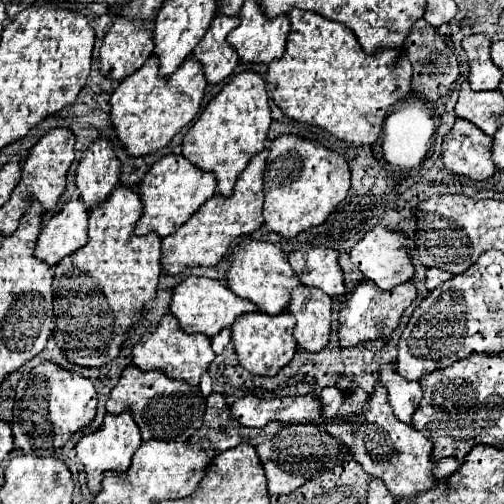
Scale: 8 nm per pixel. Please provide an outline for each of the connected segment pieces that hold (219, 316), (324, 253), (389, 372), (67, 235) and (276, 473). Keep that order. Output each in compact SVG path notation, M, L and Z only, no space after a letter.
M189 277L187 281L179 283L173 289L173 303L171 303L171 313L177 317L181 329L185 333L203 333L207 337L215 337L223 329L231 329L235 319L245 313L255 313L259 311L257 305L253 305L247 299L237 297L229 287L221 285L215 279L207 277Z
M299 245L289 253L289 263L307 287L317 287L329 297L345 295L343 271L339 267L339 253L329 247Z
M391 363L383 365L379 371L379 381L385 385L385 389L389 391L389 403L393 405L395 417L407 425L411 425L411 417L413 411L417 411L419 401L421 401L421 385L415 381L407 381L403 379L395 367Z
M75 199L63 205L41 229L35 257L47 265L59 263L63 257L79 251L87 243L87 209Z
M315 423L283 427L273 439L257 447L257 455L261 455L261 463L269 481L269 493L271 495L293 493L311 477L319 475L321 471L333 469L339 463L337 449L339 449L337 439L331 437L329 433L323 433Z

